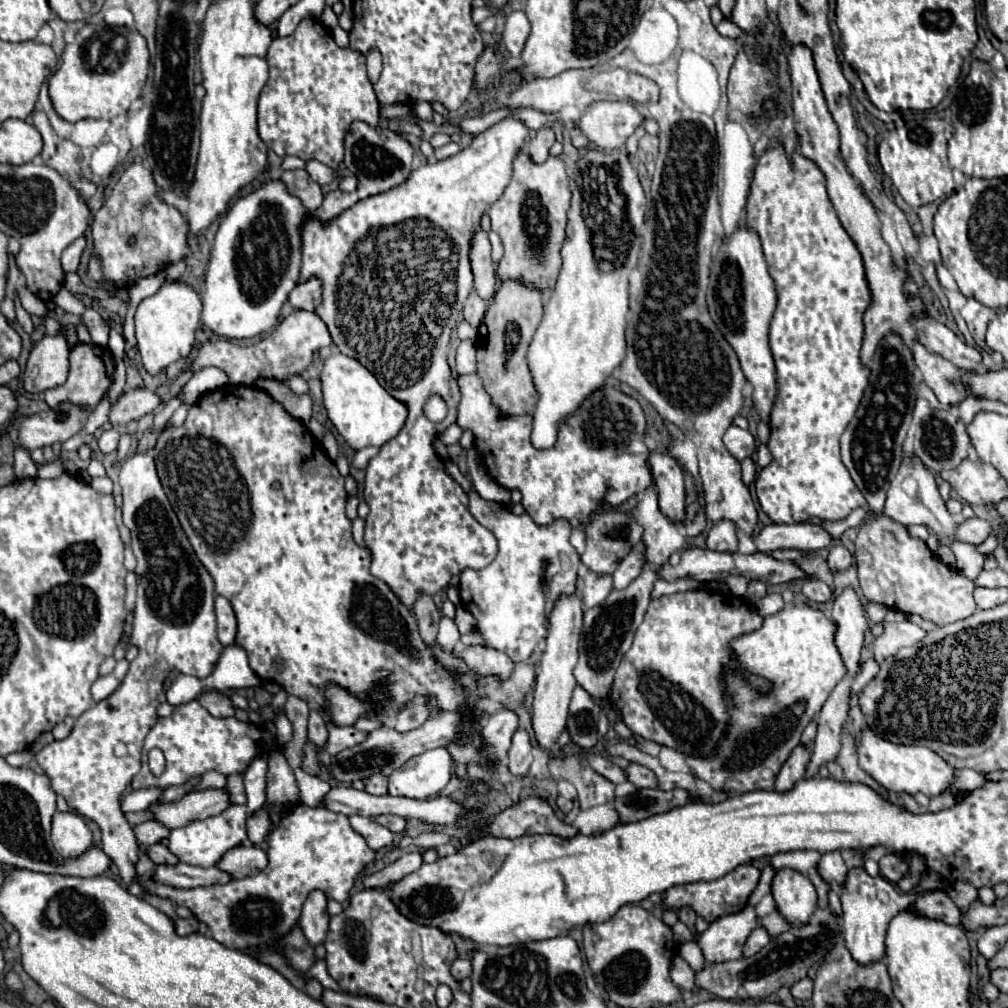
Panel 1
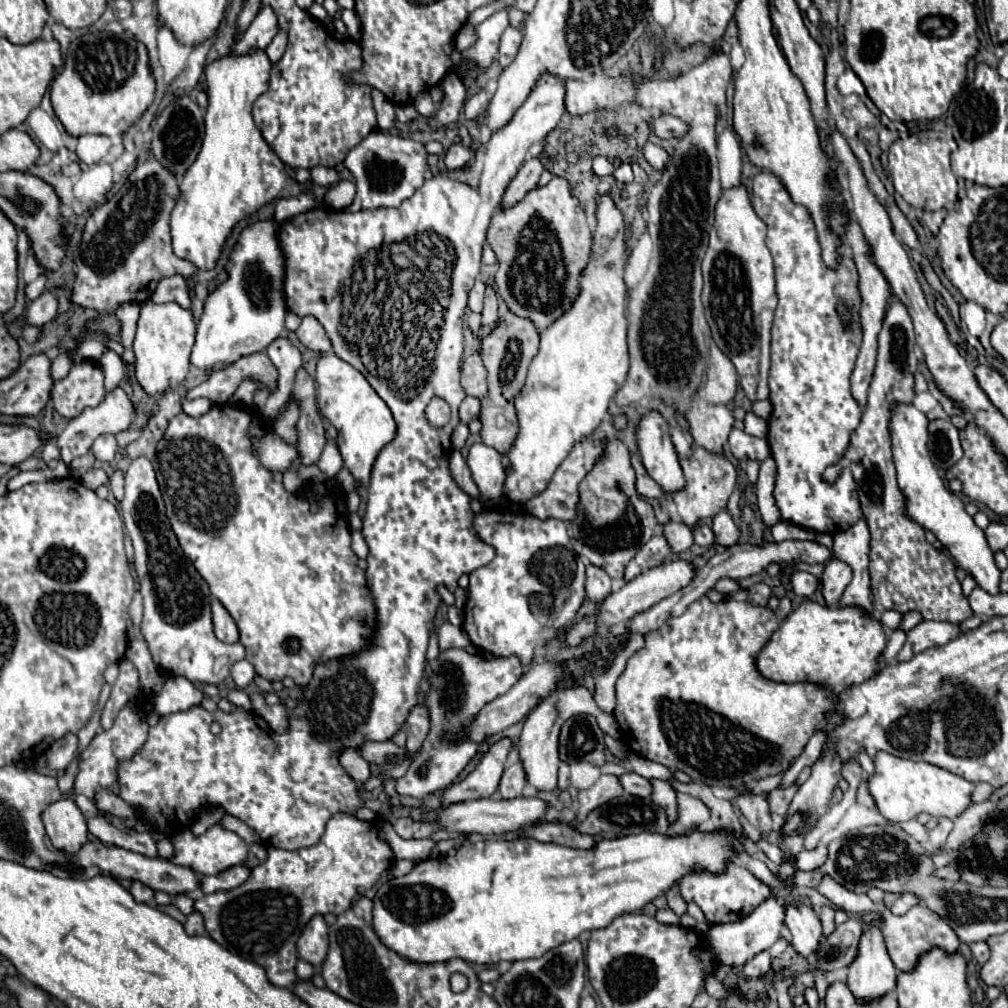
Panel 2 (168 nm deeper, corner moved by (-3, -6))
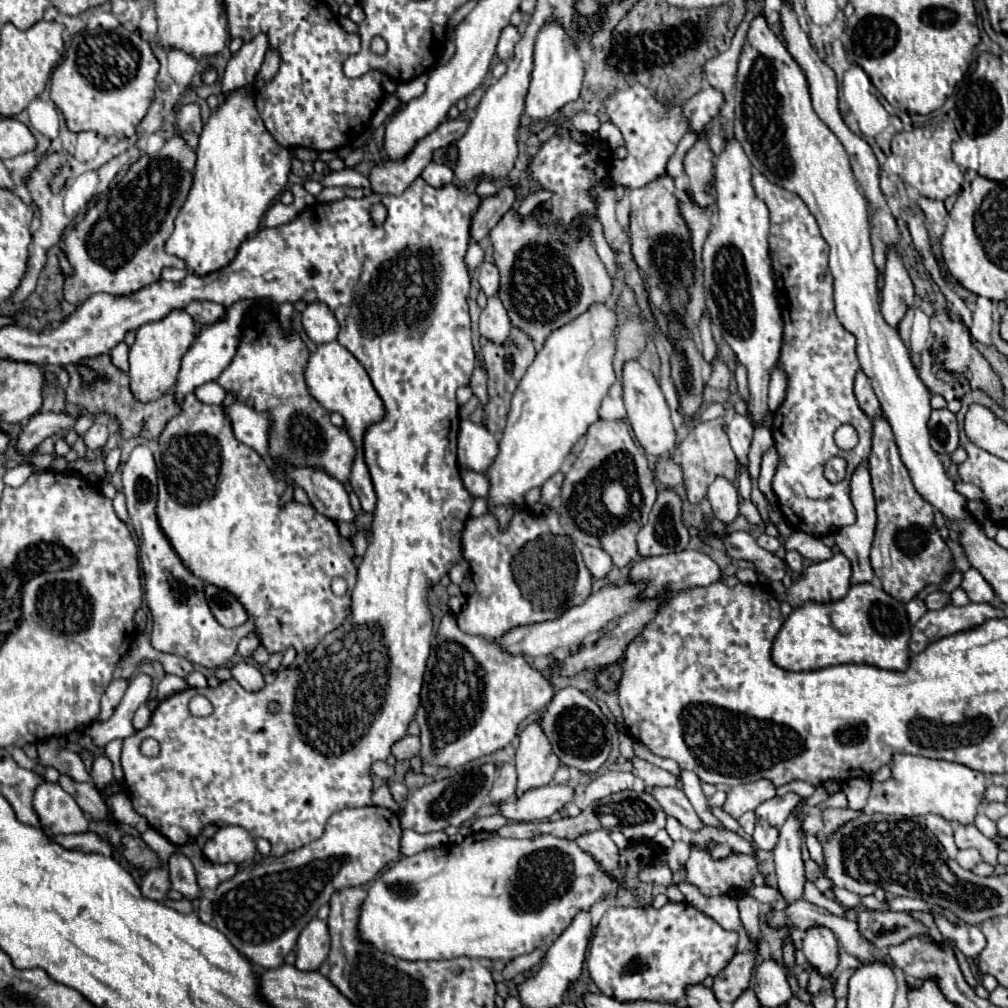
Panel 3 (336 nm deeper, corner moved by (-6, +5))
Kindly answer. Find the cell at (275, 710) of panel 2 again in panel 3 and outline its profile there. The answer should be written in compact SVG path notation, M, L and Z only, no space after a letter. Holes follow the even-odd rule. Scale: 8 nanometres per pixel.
M242 661L238 665L234 665L232 669L232 677L248 691L256 691L256 689L262 689L264 687L264 677L262 673L258 671L256 665L252 665L250 661Z

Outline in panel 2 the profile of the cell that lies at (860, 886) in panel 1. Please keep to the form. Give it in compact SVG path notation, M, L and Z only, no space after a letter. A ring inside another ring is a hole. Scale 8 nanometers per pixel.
M881 920L871 922L861 936L857 958L849 966L847 988L853 992L859 1004L867 1004L893 992L895 978L897 970L883 944Z

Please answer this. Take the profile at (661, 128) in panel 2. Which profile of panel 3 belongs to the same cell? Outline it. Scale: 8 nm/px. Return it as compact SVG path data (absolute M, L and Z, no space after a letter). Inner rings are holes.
M704 87L682 105L682 115L688 119L692 131L700 131L712 117L720 113L724 97L714 87Z

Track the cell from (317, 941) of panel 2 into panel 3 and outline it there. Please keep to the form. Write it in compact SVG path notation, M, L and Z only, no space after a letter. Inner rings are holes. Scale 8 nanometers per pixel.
M314 917L300 933L296 945L296 967L302 971L316 971L330 951L330 933L328 923L320 917Z

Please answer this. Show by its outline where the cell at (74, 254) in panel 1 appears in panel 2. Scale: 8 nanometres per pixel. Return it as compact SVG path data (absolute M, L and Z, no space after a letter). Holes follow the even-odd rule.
M45 290L35 302L31 302L25 314L25 324L39 328L45 322L53 320L55 314L57 314L57 296L53 290Z

